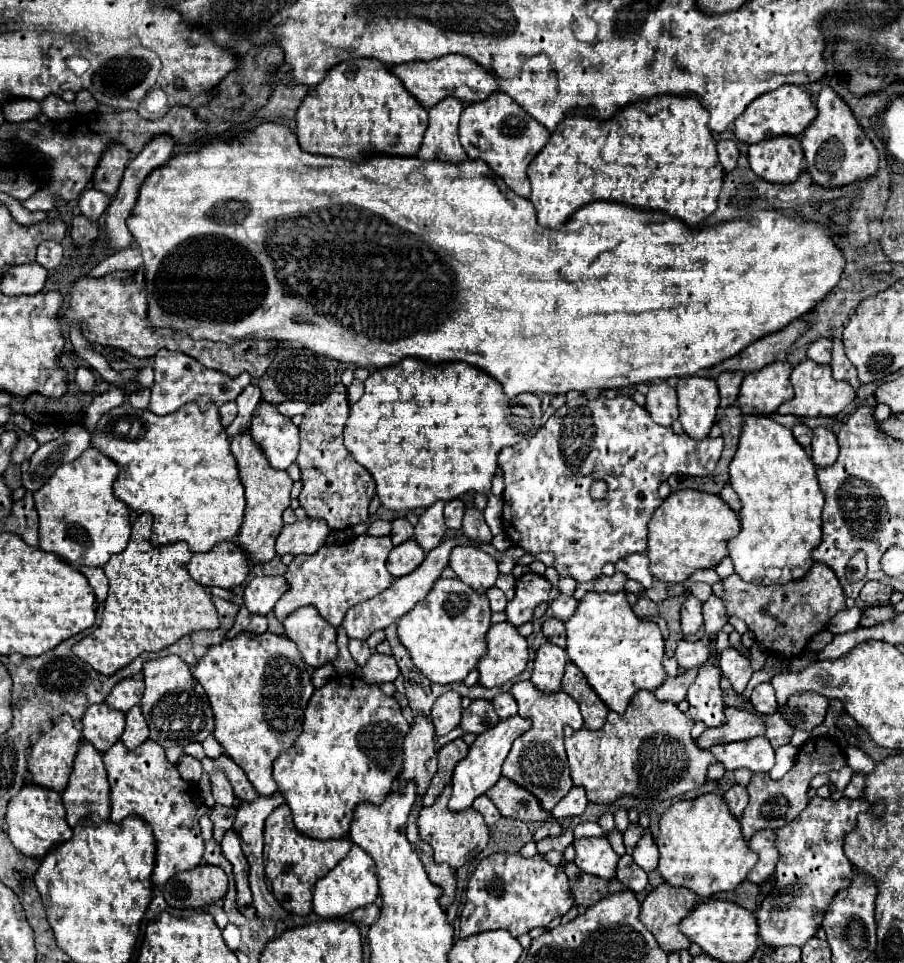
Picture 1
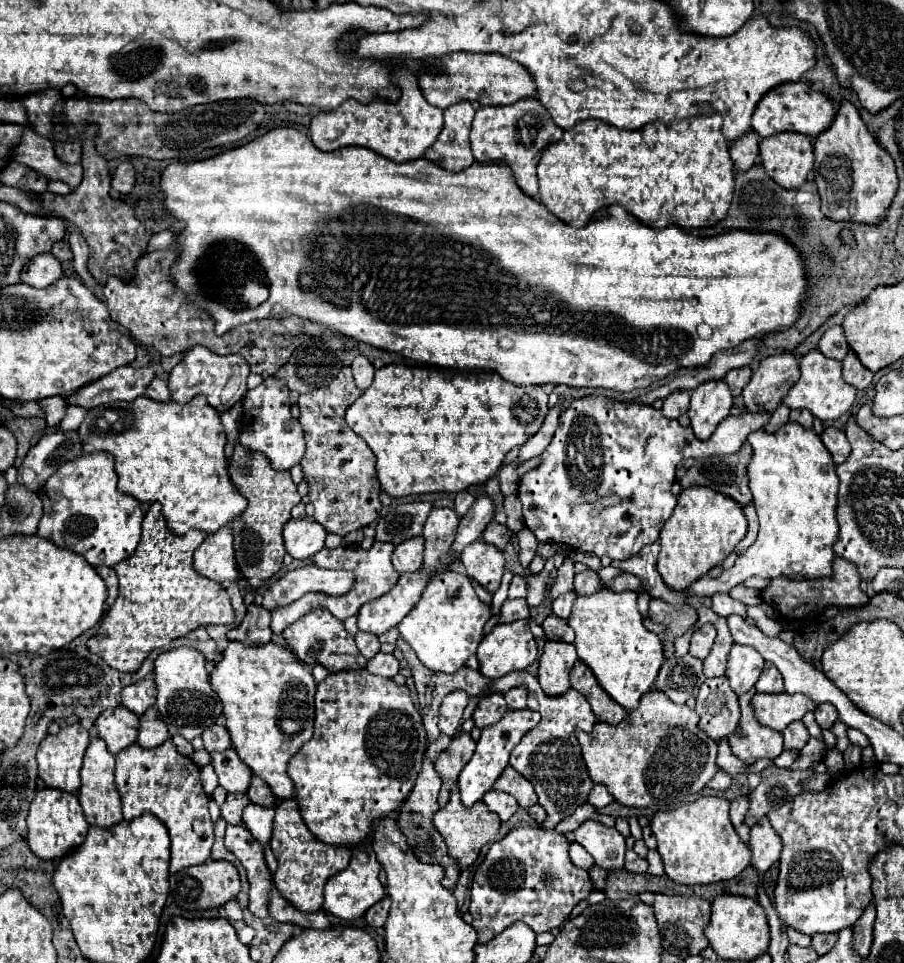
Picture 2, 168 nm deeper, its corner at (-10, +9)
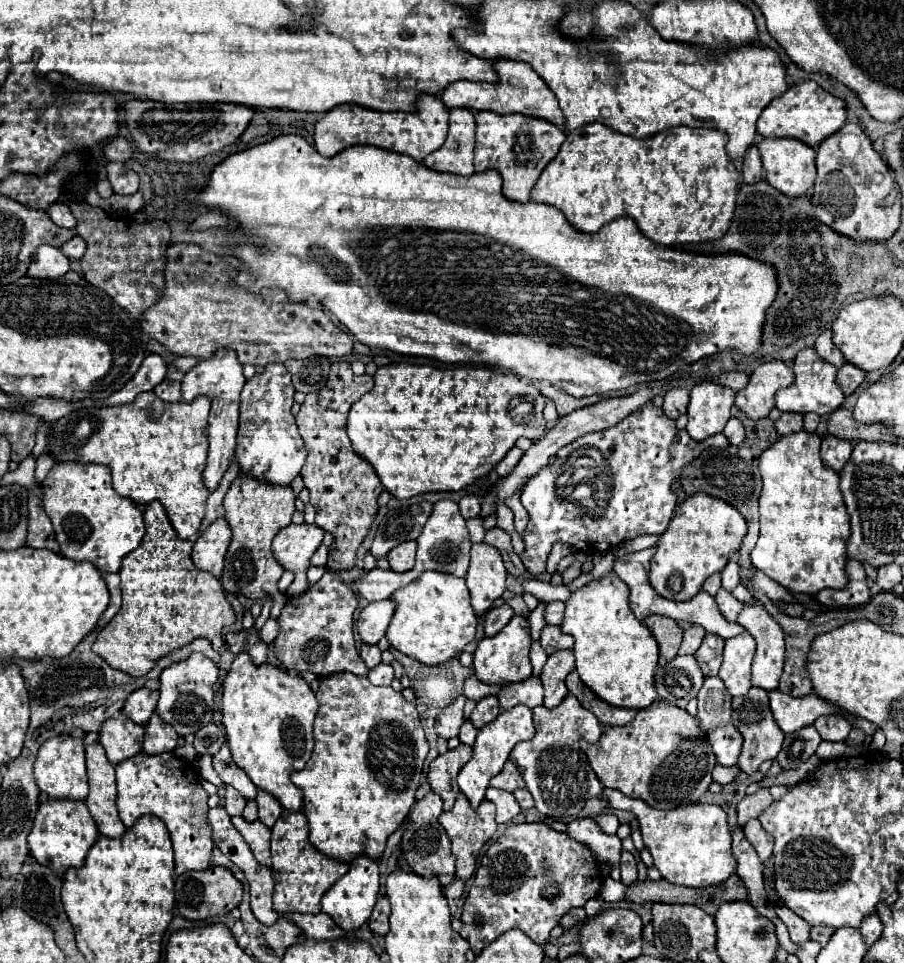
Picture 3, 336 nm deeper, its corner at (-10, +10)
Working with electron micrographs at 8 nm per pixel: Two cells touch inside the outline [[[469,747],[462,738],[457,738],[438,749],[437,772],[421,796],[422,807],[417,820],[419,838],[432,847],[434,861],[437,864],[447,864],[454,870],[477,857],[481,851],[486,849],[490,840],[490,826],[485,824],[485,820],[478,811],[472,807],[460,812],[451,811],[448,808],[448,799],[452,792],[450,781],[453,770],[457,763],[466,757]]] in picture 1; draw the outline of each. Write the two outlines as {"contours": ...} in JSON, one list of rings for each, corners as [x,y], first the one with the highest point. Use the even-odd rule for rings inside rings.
{"contours":[[[[457,738],[437,751],[437,772],[433,775],[427,790],[421,796],[422,806],[429,807],[437,799],[438,795],[443,792],[443,788],[450,784],[453,770],[457,763],[466,757],[469,745],[462,738]]],[[[447,784],[433,804],[429,807],[421,807],[418,813],[417,828],[419,838],[432,847],[434,861],[437,864],[447,864],[457,870],[458,867],[470,862],[486,849],[490,840],[490,826],[485,824],[482,815],[472,807],[460,812],[449,810],[448,799],[451,792],[452,786]]]]}

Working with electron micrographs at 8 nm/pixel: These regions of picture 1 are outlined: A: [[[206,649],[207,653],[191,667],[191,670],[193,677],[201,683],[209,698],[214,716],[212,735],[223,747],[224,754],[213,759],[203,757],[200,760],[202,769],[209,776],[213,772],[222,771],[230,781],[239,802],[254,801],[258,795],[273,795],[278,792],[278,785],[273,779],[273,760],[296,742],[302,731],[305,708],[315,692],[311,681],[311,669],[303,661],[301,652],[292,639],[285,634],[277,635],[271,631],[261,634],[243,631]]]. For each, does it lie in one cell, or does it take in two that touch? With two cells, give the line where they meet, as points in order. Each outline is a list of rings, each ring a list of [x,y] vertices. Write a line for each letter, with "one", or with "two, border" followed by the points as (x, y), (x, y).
A: two, border (224, 754), (229, 756), (244, 772), (258, 794)

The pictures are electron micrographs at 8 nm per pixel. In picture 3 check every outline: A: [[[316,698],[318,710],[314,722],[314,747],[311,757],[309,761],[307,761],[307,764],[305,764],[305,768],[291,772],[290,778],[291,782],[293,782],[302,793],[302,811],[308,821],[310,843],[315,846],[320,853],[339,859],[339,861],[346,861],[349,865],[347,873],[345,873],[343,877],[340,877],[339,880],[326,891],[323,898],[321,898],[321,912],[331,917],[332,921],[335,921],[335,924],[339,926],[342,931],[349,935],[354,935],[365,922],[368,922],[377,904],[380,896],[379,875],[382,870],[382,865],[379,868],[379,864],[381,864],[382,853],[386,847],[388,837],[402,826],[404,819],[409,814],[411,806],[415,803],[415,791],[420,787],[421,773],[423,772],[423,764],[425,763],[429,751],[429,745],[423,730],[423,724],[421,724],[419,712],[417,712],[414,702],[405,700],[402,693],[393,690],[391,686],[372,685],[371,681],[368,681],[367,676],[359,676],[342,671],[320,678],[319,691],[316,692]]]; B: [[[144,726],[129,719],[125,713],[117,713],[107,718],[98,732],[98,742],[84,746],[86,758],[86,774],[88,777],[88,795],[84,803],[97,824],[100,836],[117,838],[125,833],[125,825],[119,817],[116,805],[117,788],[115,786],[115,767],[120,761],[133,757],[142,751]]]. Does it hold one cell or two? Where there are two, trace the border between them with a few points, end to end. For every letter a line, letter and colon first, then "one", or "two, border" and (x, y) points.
A: two, border (379, 861), (365, 853), (360, 853), (348, 864)
B: two, border (98, 741), (105, 755), (115, 765)

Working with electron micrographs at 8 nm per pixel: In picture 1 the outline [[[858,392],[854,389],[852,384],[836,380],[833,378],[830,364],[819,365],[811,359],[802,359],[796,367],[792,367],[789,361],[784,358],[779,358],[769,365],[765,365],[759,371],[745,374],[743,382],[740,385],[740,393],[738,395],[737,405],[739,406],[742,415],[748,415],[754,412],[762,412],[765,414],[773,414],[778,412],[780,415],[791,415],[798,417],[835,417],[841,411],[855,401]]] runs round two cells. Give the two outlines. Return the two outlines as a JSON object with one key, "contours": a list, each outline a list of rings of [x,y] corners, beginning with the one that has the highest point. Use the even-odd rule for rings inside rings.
{"contours":[[[[779,358],[769,365],[765,365],[759,371],[745,374],[743,382],[740,385],[737,405],[742,415],[748,415],[754,412],[773,414],[777,412],[783,403],[790,401],[794,397],[793,384],[791,384],[791,373],[794,367],[784,358]]],[[[802,359],[791,373],[791,384],[793,384],[794,397],[783,403],[777,412],[780,415],[791,415],[798,417],[835,417],[841,411],[855,401],[858,392],[852,384],[833,378],[830,364],[819,365],[811,359]]]]}

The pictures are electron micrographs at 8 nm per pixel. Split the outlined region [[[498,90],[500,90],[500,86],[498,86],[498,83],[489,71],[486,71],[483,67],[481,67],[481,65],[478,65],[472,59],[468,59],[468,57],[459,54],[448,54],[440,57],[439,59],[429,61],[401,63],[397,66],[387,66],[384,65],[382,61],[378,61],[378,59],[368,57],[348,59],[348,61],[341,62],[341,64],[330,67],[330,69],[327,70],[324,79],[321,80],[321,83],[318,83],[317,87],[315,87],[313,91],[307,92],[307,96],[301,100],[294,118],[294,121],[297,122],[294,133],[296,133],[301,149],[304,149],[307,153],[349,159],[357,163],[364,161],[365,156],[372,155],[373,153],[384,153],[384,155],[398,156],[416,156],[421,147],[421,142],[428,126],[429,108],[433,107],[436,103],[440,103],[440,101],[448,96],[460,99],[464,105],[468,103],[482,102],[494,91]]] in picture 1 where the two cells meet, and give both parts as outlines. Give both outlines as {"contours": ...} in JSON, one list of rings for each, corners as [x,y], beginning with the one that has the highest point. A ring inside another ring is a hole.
{"contours":[[[[448,54],[439,59],[429,61],[413,61],[390,66],[393,75],[403,82],[411,95],[427,110],[440,103],[448,96],[460,99],[464,105],[482,102],[494,91],[500,90],[493,75],[472,59],[459,54]]],[[[361,57],[348,59],[327,70],[321,83],[301,100],[296,111],[296,137],[301,149],[307,153],[364,161],[373,153],[384,155],[416,156],[428,126],[428,110],[416,96],[411,95],[403,82],[393,75],[390,66],[378,59]]]]}

